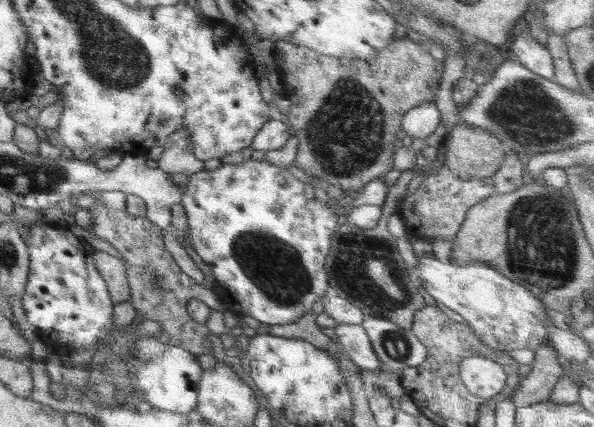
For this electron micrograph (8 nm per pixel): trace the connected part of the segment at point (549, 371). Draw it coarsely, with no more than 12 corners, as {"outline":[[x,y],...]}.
{"outline":[[551,341],[512,395],[516,408],[547,401],[569,374]]}

